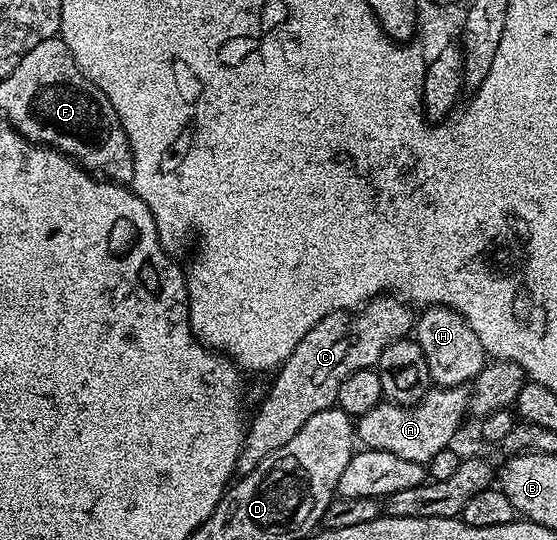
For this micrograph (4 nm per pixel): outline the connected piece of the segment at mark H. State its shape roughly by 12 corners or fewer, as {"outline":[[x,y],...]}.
{"outline":[[448,306],[418,315],[413,341],[436,387],[484,368],[477,332]]}

